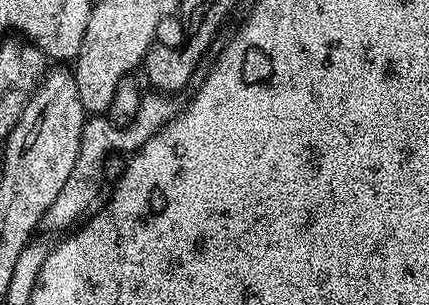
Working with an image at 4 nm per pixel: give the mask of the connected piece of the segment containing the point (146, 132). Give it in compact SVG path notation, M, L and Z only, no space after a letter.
M149 92L142 97L139 112L135 120L126 126L116 126L108 116L89 116L83 124L83 132L79 136L79 156L75 156L75 168L71 168L71 176L67 176L67 184L63 184L63 192L55 196L51 208L45 213L44 229L63 230L80 223L98 205L97 197L101 194L101 186L105 182L105 161L114 152L136 152L151 140L179 113L178 99L160 92Z

